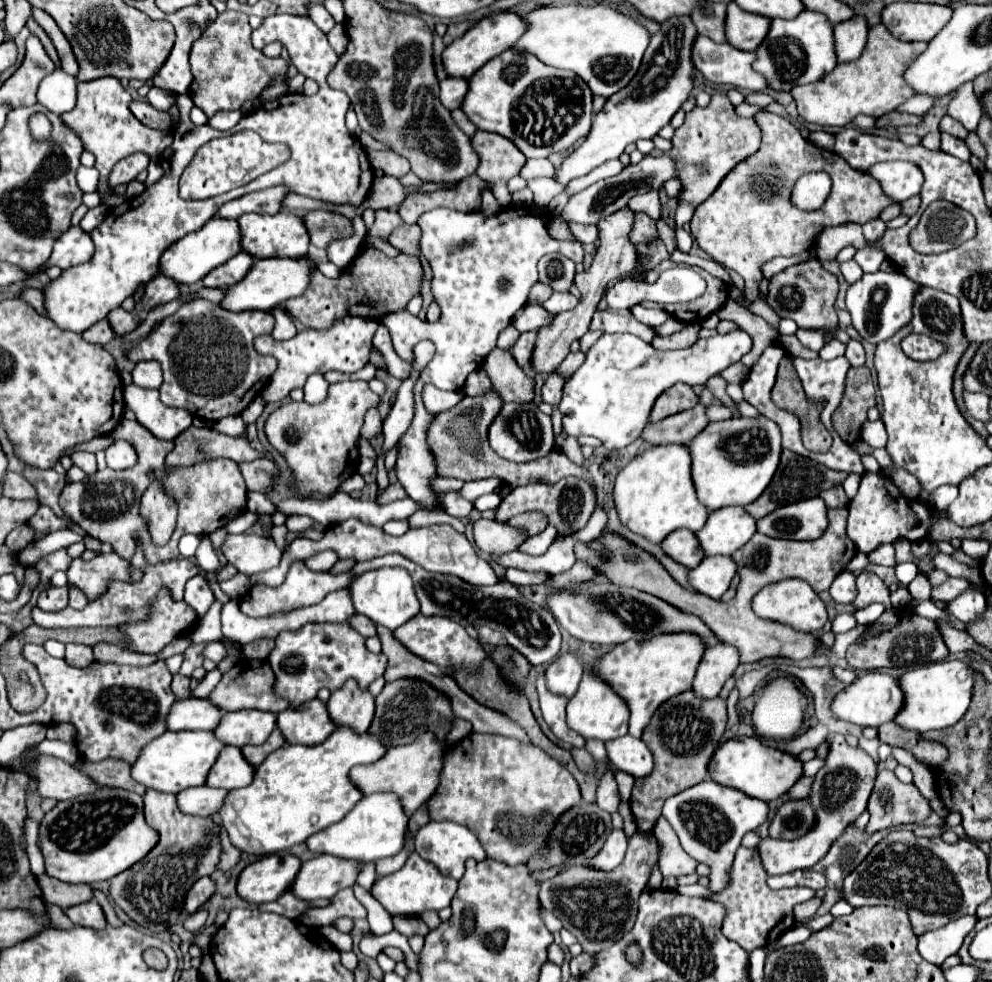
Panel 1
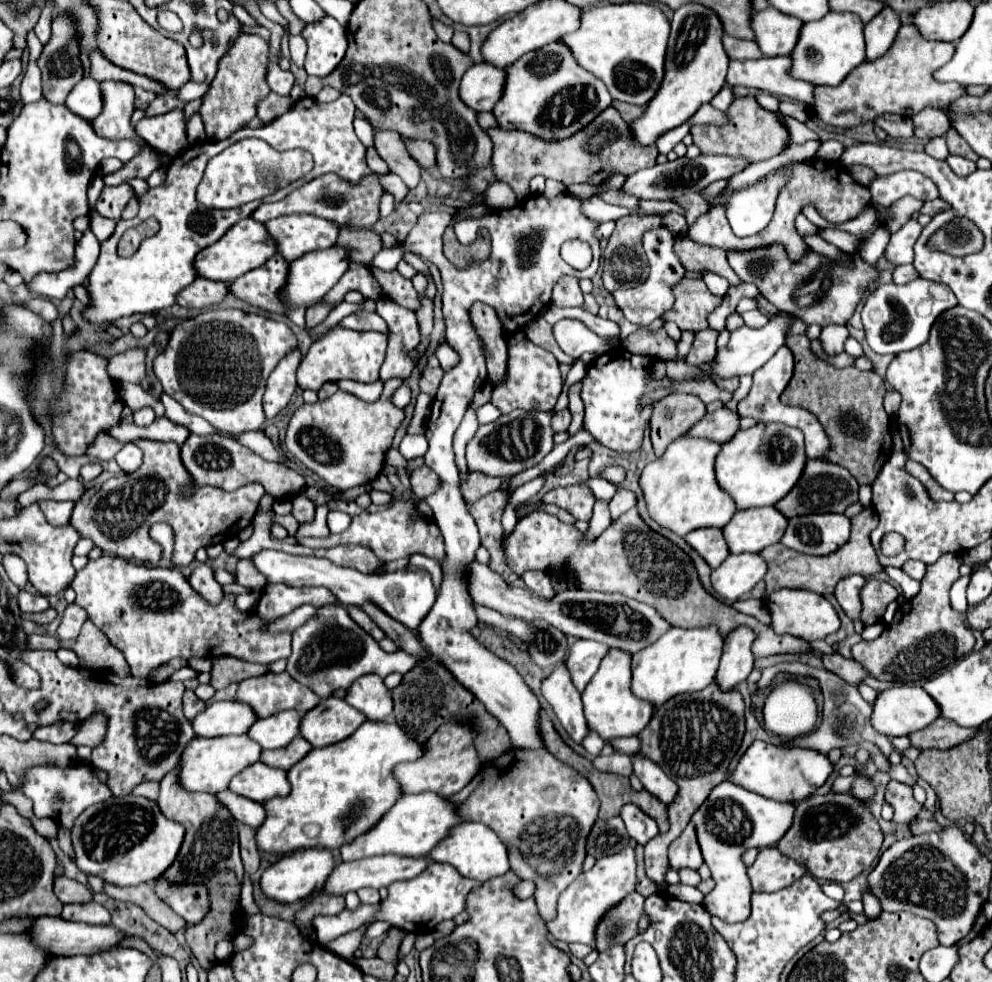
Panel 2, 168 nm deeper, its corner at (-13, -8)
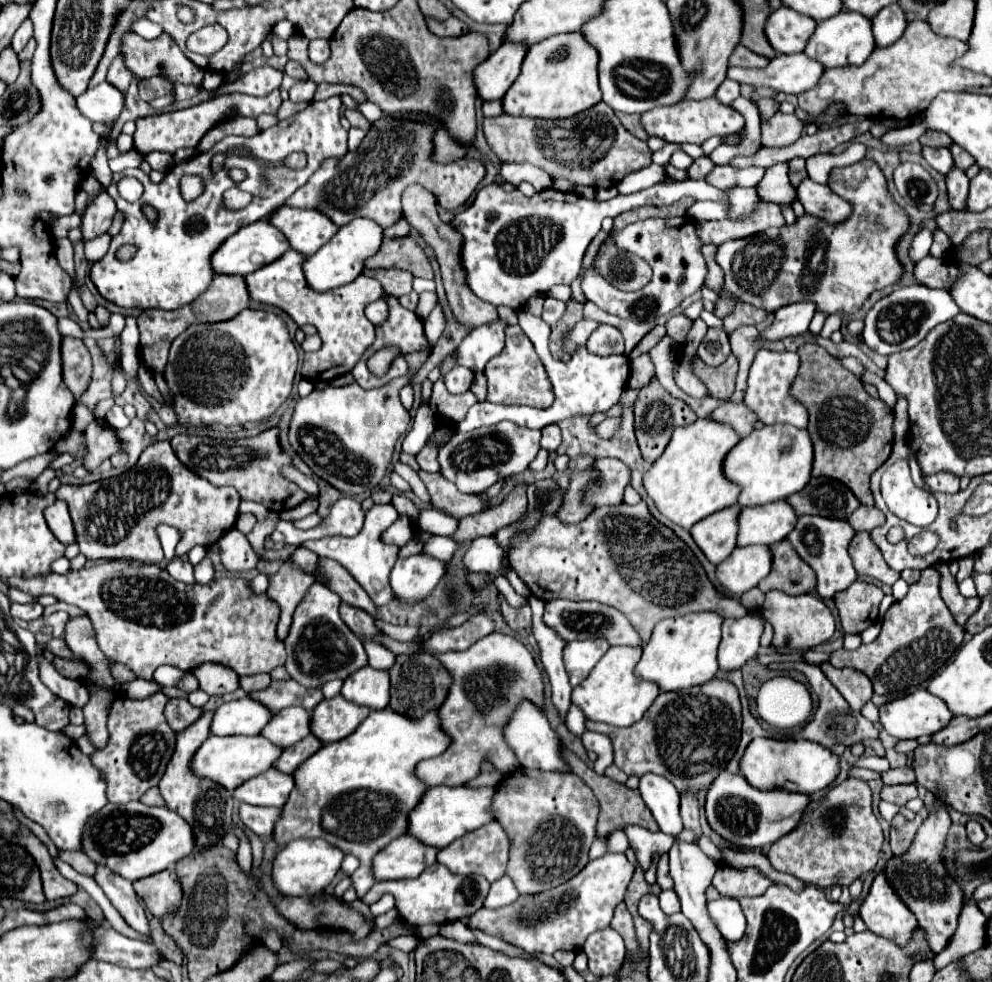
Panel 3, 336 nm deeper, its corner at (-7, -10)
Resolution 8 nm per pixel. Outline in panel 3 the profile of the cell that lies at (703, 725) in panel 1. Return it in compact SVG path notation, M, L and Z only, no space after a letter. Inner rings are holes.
M711 679L709 683L675 693L659 693L643 719L633 727L609 727L587 723L589 731L611 737L615 765L625 773L661 773L679 793L699 795L731 761L741 739L741 703L733 683Z

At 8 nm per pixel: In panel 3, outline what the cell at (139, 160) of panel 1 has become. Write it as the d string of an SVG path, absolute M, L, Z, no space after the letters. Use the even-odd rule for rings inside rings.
M101 191L87 207L85 217L83 217L83 239L91 239L99 233L105 233L111 227L113 215L117 213L115 201L111 199L111 195L107 191Z

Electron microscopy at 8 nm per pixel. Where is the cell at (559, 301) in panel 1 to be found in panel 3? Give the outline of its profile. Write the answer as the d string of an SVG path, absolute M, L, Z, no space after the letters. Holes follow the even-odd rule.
M601 323L589 337L587 341L587 351L595 353L595 355L621 355L625 351L623 347L623 337L619 333L619 329L615 329L613 325L605 325Z

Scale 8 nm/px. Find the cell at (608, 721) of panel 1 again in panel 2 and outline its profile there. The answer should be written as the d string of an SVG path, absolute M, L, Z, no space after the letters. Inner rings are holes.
M611 649L603 657L599 671L589 681L587 689L581 693L581 701L587 725L597 731L605 741L639 733L649 723L655 711L649 701L643 701L631 693L631 653L623 653L619 649Z

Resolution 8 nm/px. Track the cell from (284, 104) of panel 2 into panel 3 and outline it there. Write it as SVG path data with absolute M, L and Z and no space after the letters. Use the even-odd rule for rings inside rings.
M279 89L271 91L265 97L251 97L251 95L243 95L243 93L233 93L233 95L221 95L217 99L209 99L197 107L189 107L189 109L181 109L181 111L169 111L169 113L161 113L161 115L151 115L151 117L143 117L137 119L137 129L135 129L135 149L139 149L139 153L147 155L151 151L165 151L165 153L175 153L181 147L197 147L197 143L201 141L201 137L221 119L225 119L231 111L239 111L245 117L257 117L261 113L277 113L277 109L281 107L281 97L279 97Z

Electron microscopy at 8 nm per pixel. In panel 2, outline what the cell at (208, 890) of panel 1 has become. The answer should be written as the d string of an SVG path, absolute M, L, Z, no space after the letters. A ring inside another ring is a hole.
M157 877L153 889L155 895L187 923L201 921L209 911L205 885L171 885L171 881L163 881L163 877Z

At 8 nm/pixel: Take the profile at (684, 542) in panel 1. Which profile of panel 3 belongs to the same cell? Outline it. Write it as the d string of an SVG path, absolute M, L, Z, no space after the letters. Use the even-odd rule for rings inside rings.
M739 505L729 507L729 511L721 511L721 515L713 515L713 519L703 519L691 527L693 541L713 565L721 563L735 549L739 509Z

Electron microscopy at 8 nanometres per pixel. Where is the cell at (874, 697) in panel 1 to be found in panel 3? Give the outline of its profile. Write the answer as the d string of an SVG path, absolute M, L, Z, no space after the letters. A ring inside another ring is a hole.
M917 689L905 697L887 701L879 707L881 727L897 739L919 739L923 735L933 735L953 715L945 703L933 697L927 689Z

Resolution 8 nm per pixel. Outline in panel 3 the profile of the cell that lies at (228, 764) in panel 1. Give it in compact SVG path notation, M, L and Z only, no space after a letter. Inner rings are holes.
M275 767L267 769L265 773L259 773L245 783L241 783L233 797L249 803L249 805L263 805L263 807L283 807L291 789L295 787L293 777L277 771Z

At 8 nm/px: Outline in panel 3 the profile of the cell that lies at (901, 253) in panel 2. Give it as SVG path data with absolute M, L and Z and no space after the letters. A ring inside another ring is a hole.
M921 229L915 233L913 237L913 243L909 247L909 257L913 263L919 263L923 257L929 255L929 247L933 243L933 235L929 229Z

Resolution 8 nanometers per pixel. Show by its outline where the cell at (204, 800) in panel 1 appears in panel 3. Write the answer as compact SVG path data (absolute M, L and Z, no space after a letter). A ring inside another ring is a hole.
M247 803L239 805L241 823L249 827L253 833L257 833L259 837L271 837L277 815L279 815L277 807L255 807Z

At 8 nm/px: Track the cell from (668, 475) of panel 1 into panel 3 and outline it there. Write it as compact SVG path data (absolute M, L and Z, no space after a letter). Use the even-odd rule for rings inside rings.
M697 419L687 427L677 427L663 455L651 465L643 477L643 487L655 507L675 525L689 529L697 521L737 503L739 487L723 477L723 459L739 443L739 437L729 425Z

